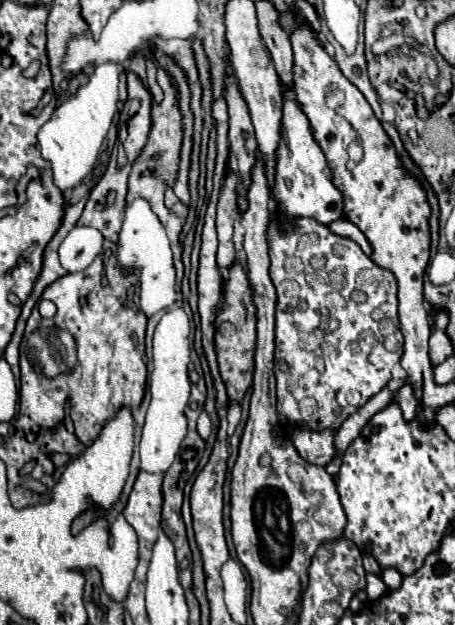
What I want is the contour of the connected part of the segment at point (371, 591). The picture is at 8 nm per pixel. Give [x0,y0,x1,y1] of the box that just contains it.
[365,574,387,602]

